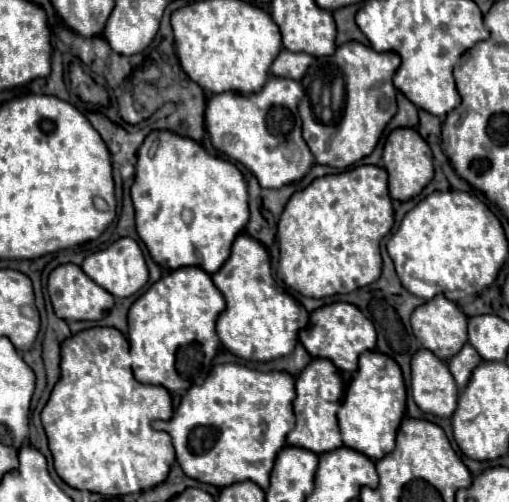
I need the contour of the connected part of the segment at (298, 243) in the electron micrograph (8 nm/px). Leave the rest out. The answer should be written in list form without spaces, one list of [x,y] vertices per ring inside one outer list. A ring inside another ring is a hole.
[[[358,166],[340,174],[328,174],[312,180],[304,190],[298,190],[290,196],[278,224],[278,244],[280,244],[280,262],[278,278],[292,290],[324,298],[334,294],[348,294],[356,288],[368,286],[380,278],[382,258],[380,242],[392,230],[394,208],[388,194],[388,174],[380,166]]]

